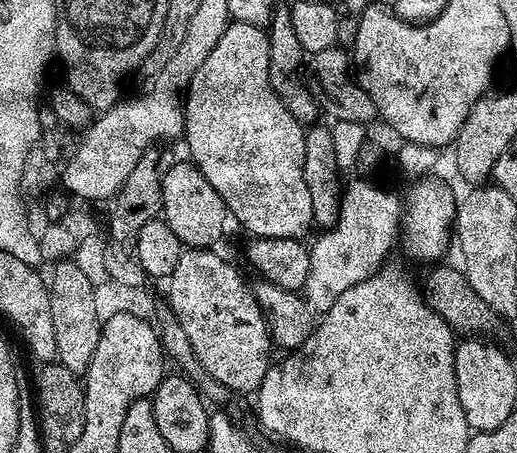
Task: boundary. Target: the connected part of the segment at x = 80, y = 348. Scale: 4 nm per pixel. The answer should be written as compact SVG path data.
M72 259L62 260L53 266L48 286L52 301L53 325L56 330L57 362L74 374L85 374L96 351L102 332L102 312L98 309L97 288Z

